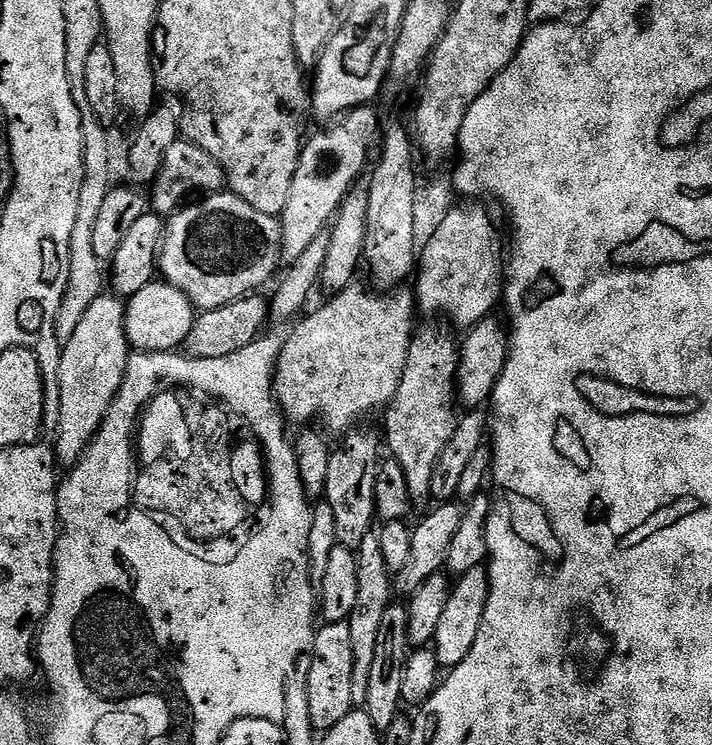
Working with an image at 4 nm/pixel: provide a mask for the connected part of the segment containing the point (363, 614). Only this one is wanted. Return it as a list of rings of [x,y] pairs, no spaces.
[[[375,531],[362,538],[362,546],[355,549],[358,566],[358,600],[348,616],[350,626],[350,646],[354,658],[354,670],[350,678],[350,698],[353,705],[362,706],[366,702],[366,690],[370,687],[370,665],[374,662],[374,646],[378,644],[378,626],[382,626],[382,614],[386,614],[394,596],[394,580],[383,557],[382,542]]]

